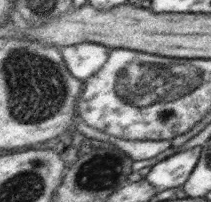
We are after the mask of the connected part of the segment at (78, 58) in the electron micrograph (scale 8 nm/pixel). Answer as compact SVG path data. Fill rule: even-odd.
M97 43L64 46L60 49L68 71L79 80L92 77L106 63L110 49Z

